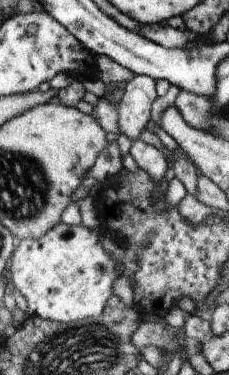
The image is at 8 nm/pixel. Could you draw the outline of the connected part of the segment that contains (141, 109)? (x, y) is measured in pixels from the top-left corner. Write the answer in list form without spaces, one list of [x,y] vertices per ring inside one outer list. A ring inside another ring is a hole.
[[[134,76],[122,90],[118,100],[118,134],[134,140],[142,138],[146,124],[152,120],[150,110],[156,100],[156,80],[150,76]]]

